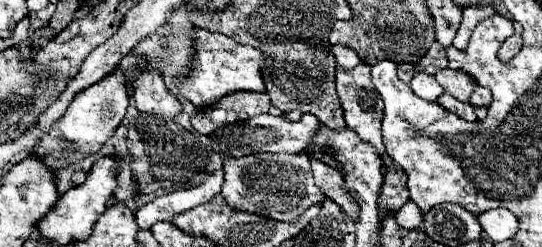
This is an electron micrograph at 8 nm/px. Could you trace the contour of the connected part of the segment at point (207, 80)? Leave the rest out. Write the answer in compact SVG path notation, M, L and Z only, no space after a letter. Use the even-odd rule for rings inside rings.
M204 29L196 31L196 49L198 49L198 55L196 55L196 61L194 61L194 73L190 73L190 75L186 77L186 81L182 81L182 83L178 83L178 81L174 81L174 83L178 85L180 93L182 93L188 101L192 101L198 109L208 109L210 105L214 105L214 101L218 101L218 99L222 99L222 97L226 97L226 95L230 95L230 93L238 93L238 91L258 91L258 93L266 93L266 81L264 81L264 77L262 77L262 67L264 67L264 63L266 63L266 53L262 53L262 51L250 47L250 45L240 45L240 43L236 43L234 39L230 39L230 37L226 37L226 35L210 33L210 31L204 31Z

